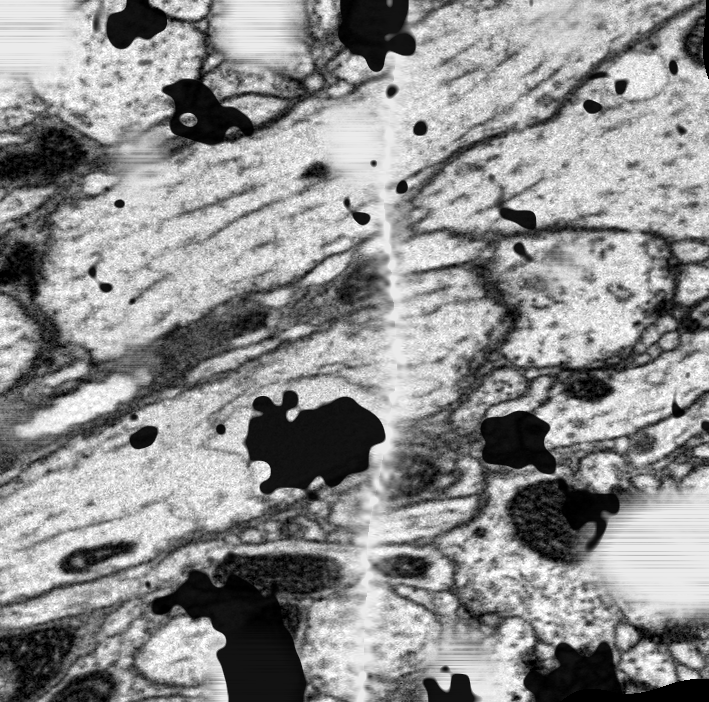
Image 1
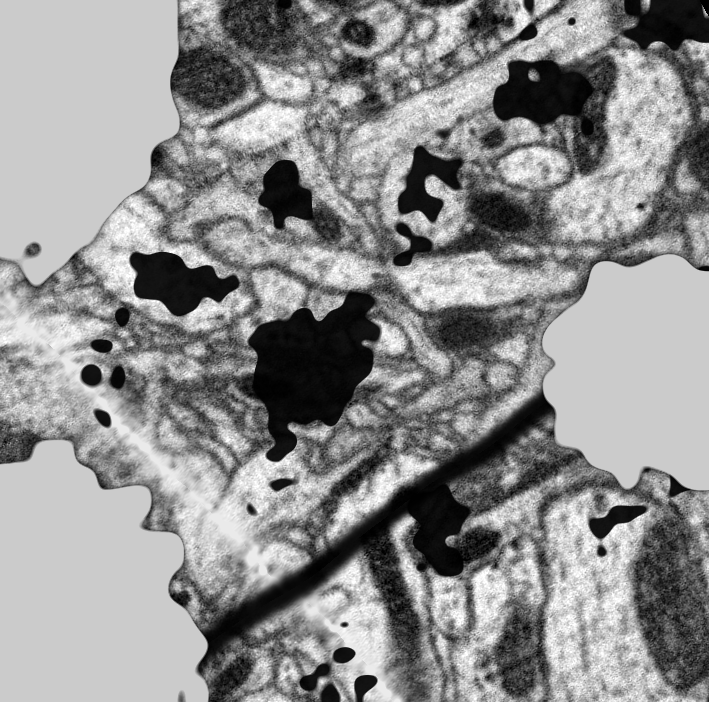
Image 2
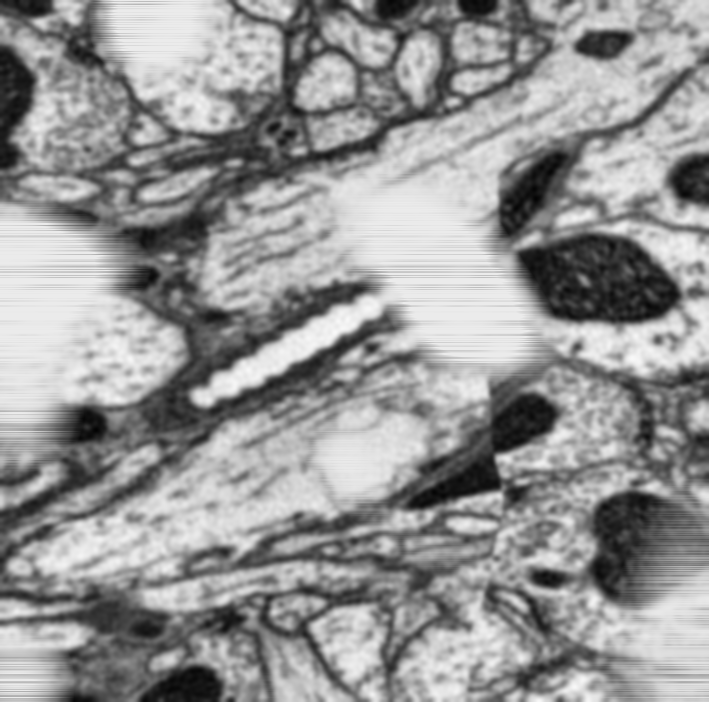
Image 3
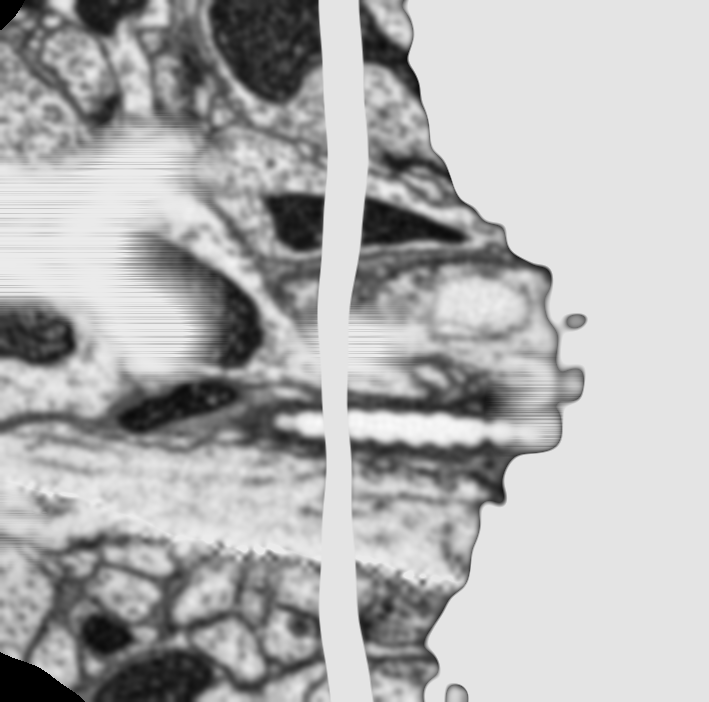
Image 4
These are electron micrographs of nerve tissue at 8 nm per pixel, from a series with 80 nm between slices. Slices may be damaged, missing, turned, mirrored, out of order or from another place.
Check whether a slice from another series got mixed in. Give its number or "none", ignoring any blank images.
2

